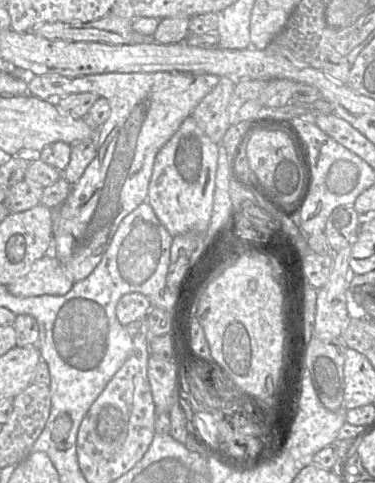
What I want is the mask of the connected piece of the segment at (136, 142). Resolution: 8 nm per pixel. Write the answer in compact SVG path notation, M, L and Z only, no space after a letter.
M114 72L78 77L44 74L24 78L28 93L40 99L56 100L70 94L92 92L106 98L110 104L109 118L95 133L96 157L87 166L81 178L72 185L64 203L59 208L50 208L53 210L51 253L73 277L74 282L87 278L93 272L109 247L120 222L141 203L147 201L157 153L176 133L182 122L192 114L200 101L211 92L215 78L221 77L180 72Z

